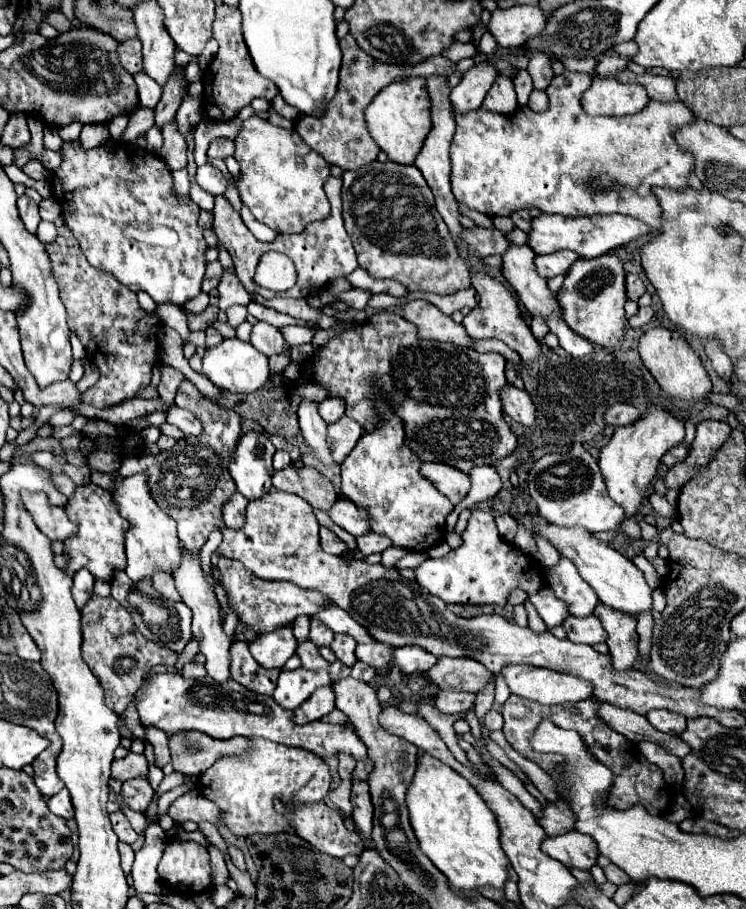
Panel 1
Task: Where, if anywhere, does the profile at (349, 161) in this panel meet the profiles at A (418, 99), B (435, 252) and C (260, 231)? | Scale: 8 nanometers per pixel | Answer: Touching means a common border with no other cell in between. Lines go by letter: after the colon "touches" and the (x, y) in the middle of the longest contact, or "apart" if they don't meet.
A: touches (372, 100)
B: touches (361, 166)
C: apart

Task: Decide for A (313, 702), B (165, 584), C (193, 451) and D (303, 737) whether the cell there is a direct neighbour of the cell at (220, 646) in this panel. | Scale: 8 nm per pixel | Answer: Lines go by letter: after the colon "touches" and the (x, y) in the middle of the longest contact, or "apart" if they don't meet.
A: apart
B: touches (176, 588)
C: touches (189, 552)
D: touches (218, 681)

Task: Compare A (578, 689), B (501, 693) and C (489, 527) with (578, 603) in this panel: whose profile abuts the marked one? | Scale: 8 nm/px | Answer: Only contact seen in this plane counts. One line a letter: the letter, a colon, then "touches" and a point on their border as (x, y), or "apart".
A: apart
B: apart
C: touches (545, 576)

